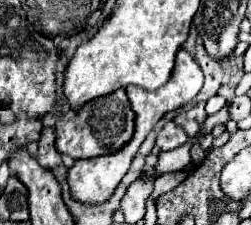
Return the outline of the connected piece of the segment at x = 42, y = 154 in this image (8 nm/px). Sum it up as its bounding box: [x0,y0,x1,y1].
[36,128,62,168]

